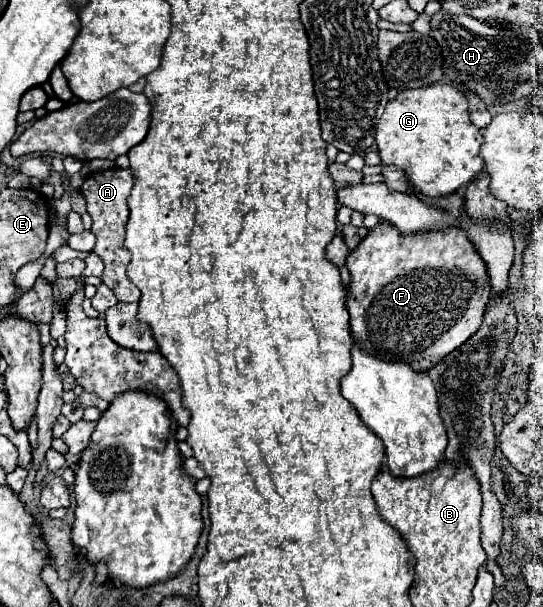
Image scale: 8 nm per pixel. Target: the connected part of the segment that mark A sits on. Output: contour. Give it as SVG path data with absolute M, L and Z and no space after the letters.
M110 168L106 172L94 172L86 178L86 182L82 184L82 194L86 198L88 204L88 214L92 216L92 232L96 234L96 246L94 246L94 254L98 254L104 262L104 276L102 282L114 292L114 296L120 302L138 302L140 300L140 290L128 280L126 276L126 266L130 262L130 254L124 248L124 238L126 238L126 222L128 222L128 196L132 192L134 186L134 178L130 174L130 170L122 170L122 168Z

